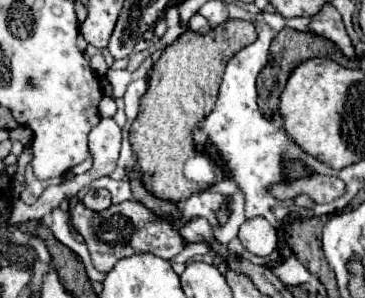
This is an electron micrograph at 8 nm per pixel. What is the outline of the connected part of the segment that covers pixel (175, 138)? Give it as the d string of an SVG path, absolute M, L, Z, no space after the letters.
M229 19L205 35L185 31L155 61L149 87L141 97L141 109L135 123L131 125L129 137L131 147L137 153L141 181L149 193L157 195L159 199L181 201L203 189L199 183L189 181L183 175L185 161L193 152L196 154L193 129L213 110L227 61L255 39L257 33L251 21Z

